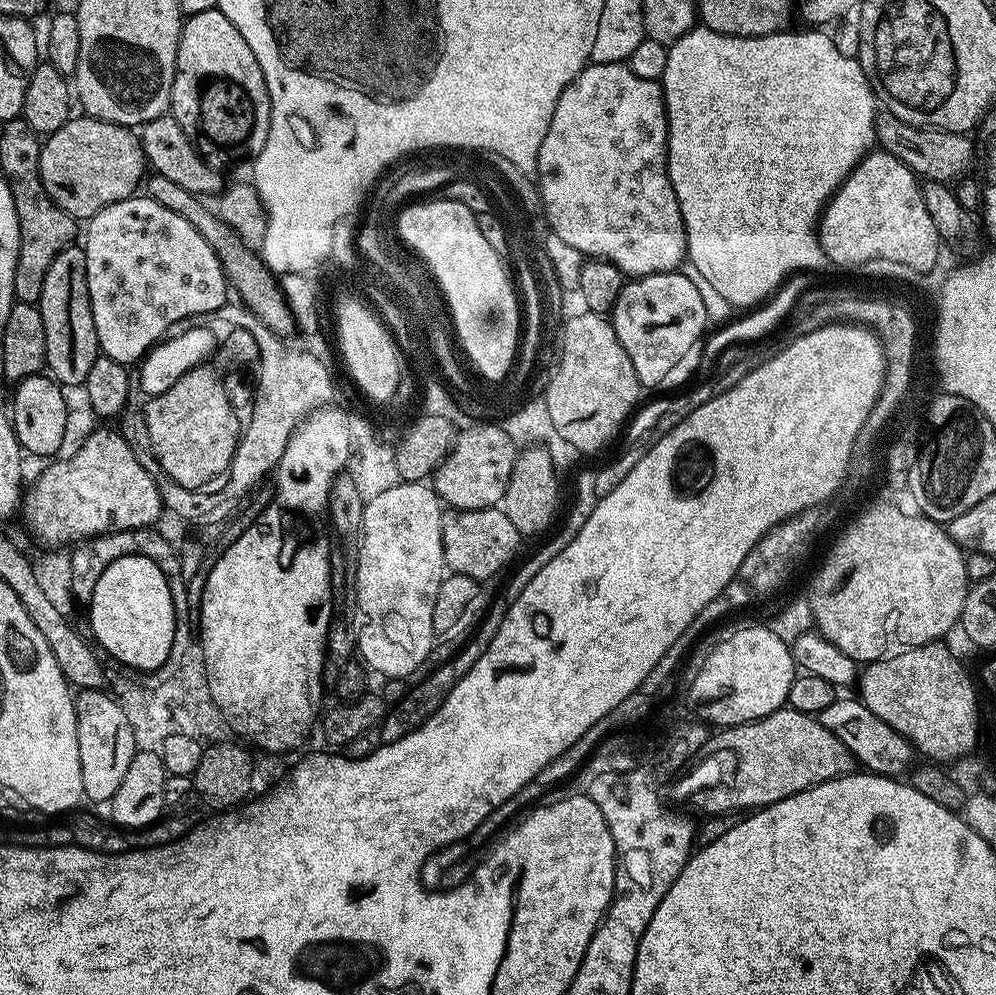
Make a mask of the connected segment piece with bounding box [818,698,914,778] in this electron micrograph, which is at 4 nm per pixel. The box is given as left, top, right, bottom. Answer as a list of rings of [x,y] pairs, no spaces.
[[[837,698],[833,704],[826,706],[826,710],[820,712],[818,719],[822,726],[826,726],[826,730],[830,730],[830,734],[834,734],[834,738],[838,738],[838,742],[842,742],[852,751],[859,765],[864,767],[865,764],[868,767],[865,769],[869,773],[896,778],[901,775],[899,772],[909,771],[913,763],[912,756],[914,757],[912,745],[905,736],[886,726],[886,722],[882,722],[878,714],[871,712],[863,700]]]

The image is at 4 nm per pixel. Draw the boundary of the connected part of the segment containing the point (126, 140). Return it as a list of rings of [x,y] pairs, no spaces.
[[[87,114],[79,115],[73,115],[64,126],[43,141],[40,150],[40,177],[46,194],[62,211],[70,214],[77,222],[87,222],[106,206],[137,195],[139,188],[136,187],[144,176],[146,160],[142,155],[140,141],[131,127],[97,120]]]

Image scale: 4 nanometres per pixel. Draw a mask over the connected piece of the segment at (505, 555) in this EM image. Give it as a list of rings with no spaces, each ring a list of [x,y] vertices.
[[[499,507],[469,512],[456,510],[448,515],[442,520],[444,562],[455,575],[473,582],[485,582],[515,558],[516,547],[522,543],[522,537],[514,522],[510,522],[510,518],[506,518]]]

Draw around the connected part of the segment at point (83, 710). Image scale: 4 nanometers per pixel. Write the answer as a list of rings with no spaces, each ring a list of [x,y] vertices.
[[[84,690],[75,697],[78,758],[82,762],[82,786],[90,801],[111,801],[122,786],[122,778],[130,766],[130,758],[138,750],[134,730],[127,721],[125,705],[120,704],[107,691]]]

